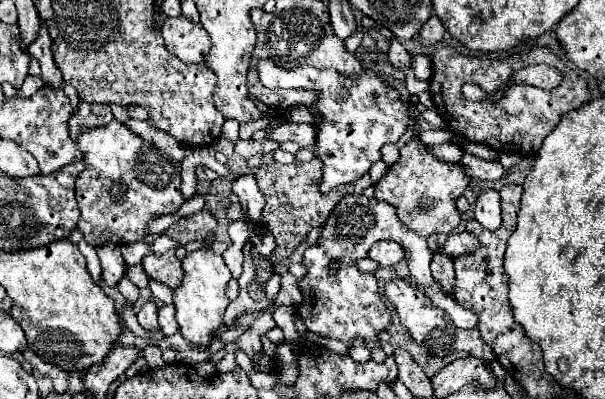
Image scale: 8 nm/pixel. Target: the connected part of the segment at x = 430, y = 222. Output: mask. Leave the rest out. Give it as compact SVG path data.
M411 141L405 147L401 147L401 157L395 165L389 167L385 177L381 177L373 189L373 197L377 201L385 201L397 209L397 217L403 221L403 225L417 235L429 237L433 233L449 233L459 223L459 211L455 207L455 201L463 191L469 187L471 179L463 175L461 167L443 163L435 159L427 147L421 141Z

